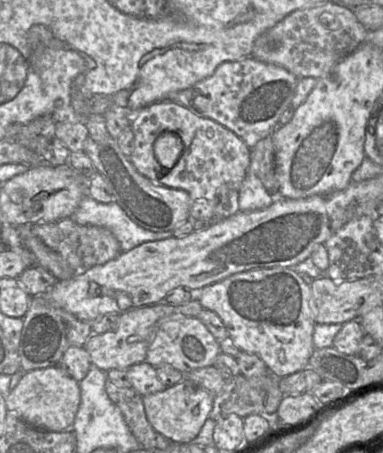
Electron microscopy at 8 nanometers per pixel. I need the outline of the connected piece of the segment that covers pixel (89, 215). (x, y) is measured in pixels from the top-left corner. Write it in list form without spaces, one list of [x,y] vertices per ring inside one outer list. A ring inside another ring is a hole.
[[[89,195],[83,196],[70,219],[79,225],[92,225],[108,229],[119,242],[121,252],[149,241],[165,240],[173,237],[173,231],[152,232],[133,222],[115,202],[100,203]]]

